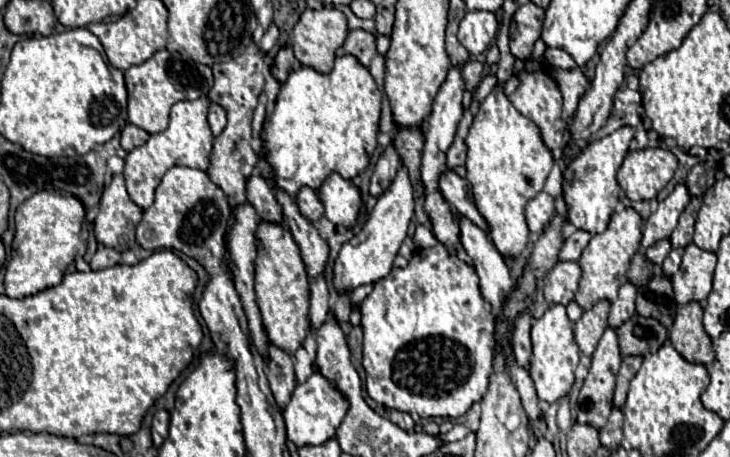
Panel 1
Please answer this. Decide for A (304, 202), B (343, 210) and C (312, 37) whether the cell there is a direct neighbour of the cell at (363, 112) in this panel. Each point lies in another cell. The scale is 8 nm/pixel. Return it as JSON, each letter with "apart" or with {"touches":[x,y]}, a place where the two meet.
{"A":{"touches":[305,186]},"B":{"touches":[338,174]},"C":{"touches":[318,71]}}

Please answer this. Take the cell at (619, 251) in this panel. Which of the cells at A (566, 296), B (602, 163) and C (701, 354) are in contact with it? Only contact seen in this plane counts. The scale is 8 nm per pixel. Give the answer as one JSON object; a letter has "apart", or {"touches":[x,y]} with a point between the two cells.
{"A":{"touches":[579,280]},"B":{"touches":[606,227]},"C":"apart"}

